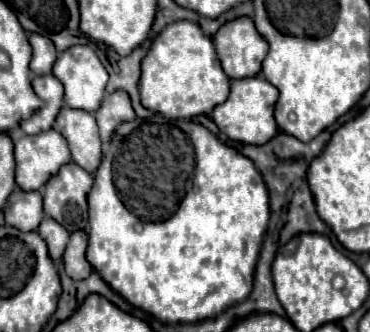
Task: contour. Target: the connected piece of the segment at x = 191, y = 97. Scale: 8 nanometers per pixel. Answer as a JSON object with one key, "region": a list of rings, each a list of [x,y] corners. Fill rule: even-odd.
{"region":[[[179,20],[167,24],[151,44],[151,50],[141,62],[141,104],[167,118],[193,118],[209,114],[229,96],[229,78],[221,68],[211,36],[199,24]]]}

